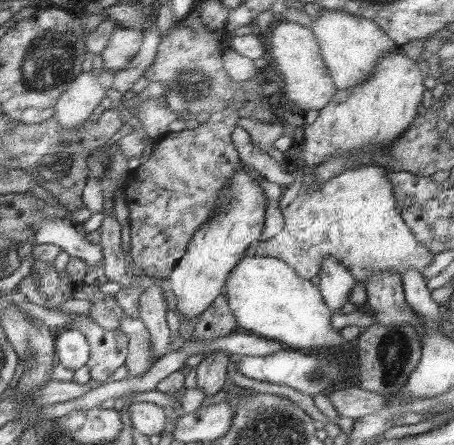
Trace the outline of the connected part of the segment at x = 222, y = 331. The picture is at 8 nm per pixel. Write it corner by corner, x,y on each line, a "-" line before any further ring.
223,292
198,318
193,328
193,335
189,336
186,341
214,340
234,332
237,328
236,316
233,315
227,296

